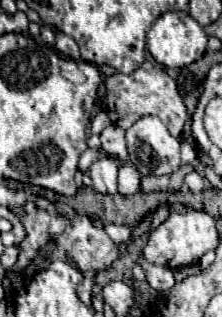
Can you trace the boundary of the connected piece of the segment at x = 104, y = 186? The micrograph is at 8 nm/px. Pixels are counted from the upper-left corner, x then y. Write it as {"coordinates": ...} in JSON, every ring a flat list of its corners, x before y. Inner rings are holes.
{"coordinates":[[111,158,97,160,91,166,93,188,101,194,117,194,117,162]]}

